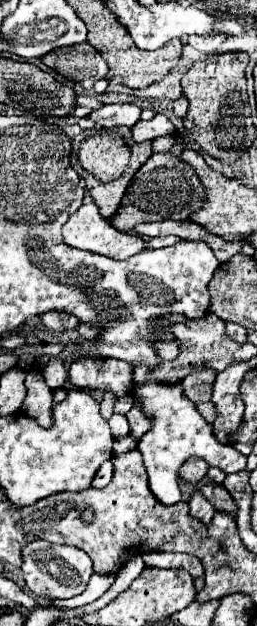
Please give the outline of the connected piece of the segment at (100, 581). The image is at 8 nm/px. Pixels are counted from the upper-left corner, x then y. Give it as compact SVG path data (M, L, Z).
M93 574L90 579L90 585L86 587L86 591L74 599L68 599L68 601L52 601L54 607L68 607L68 609L74 609L74 607L82 607L82 605L88 605L92 601L96 601L102 593L106 593L112 583L116 581L117 574L111 575L99 575Z

